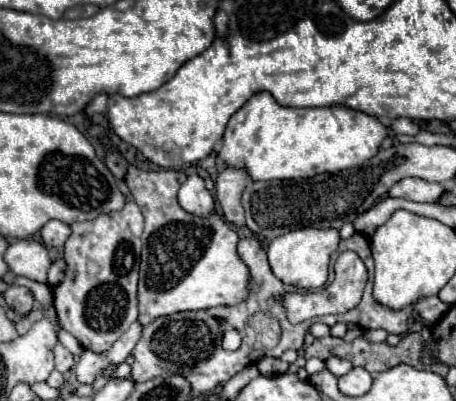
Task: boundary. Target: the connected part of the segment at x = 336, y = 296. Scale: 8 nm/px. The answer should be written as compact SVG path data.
M346 251L340 255L340 265L336 267L336 279L328 287L324 287L320 291L312 291L312 293L288 293L288 295L284 295L286 313L288 313L292 323L302 323L306 319L312 319L318 315L328 315L328 313L346 313L360 303L366 281L368 281L366 265L362 263L362 259L354 251Z

